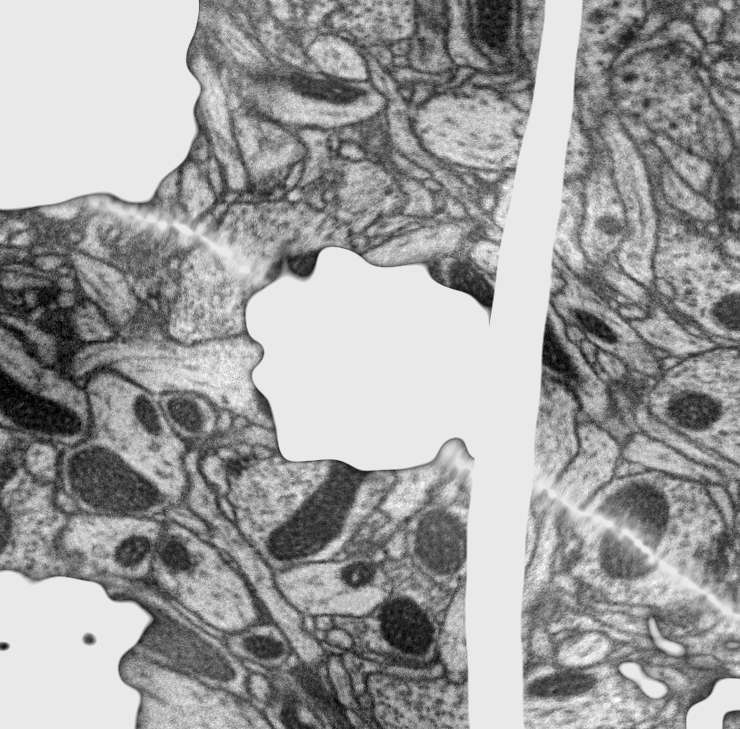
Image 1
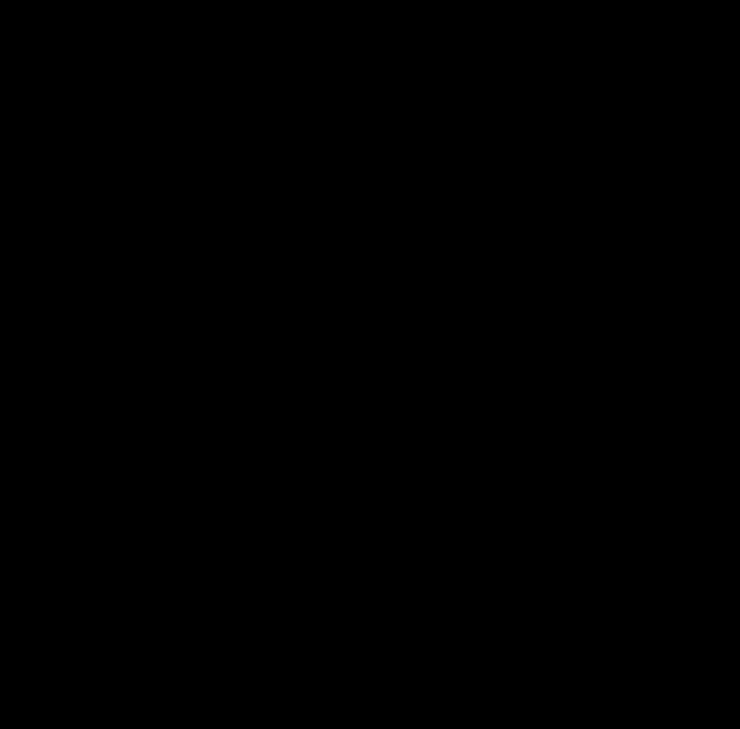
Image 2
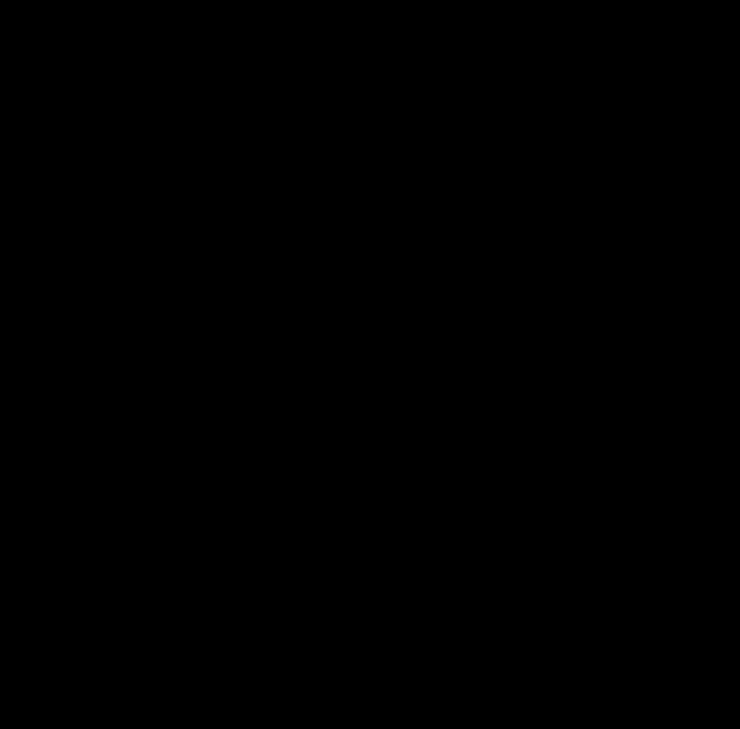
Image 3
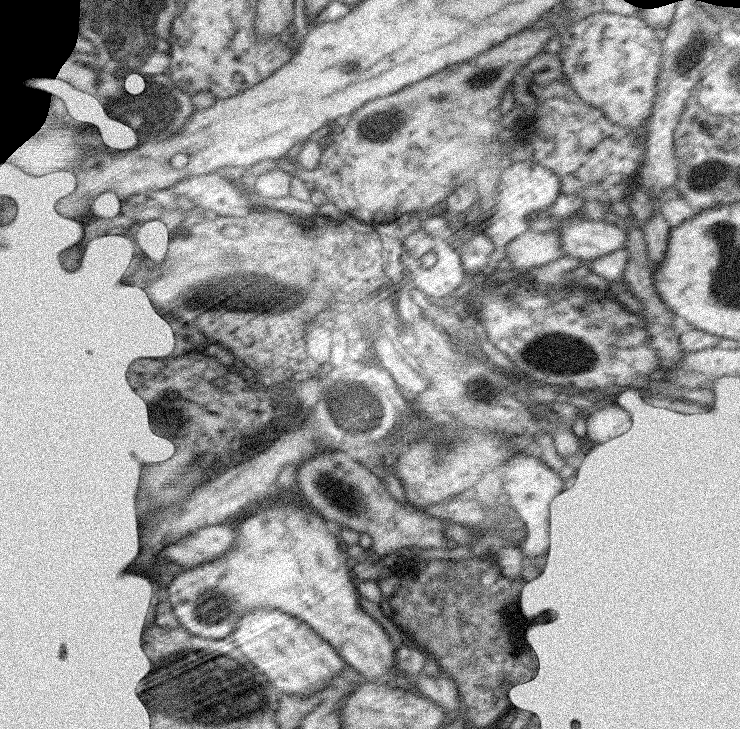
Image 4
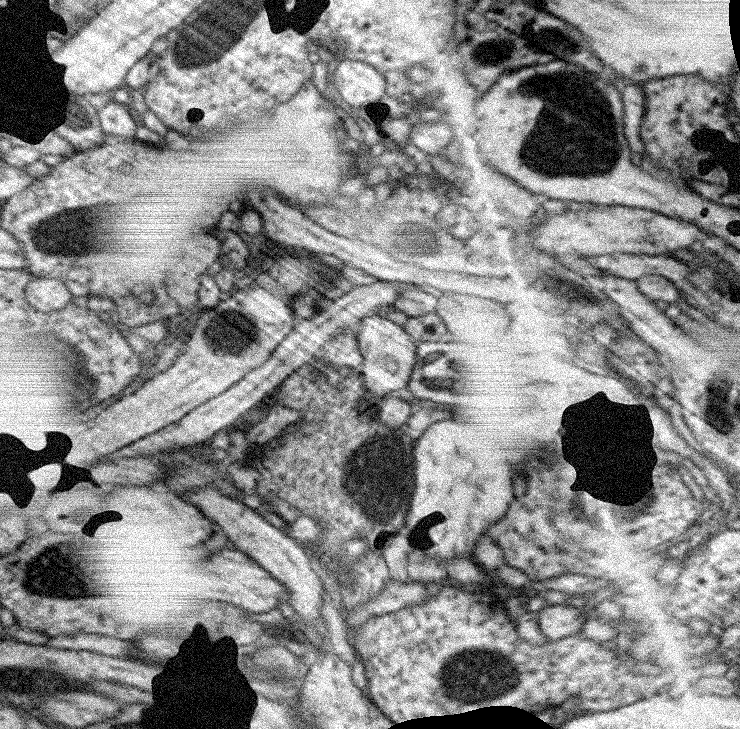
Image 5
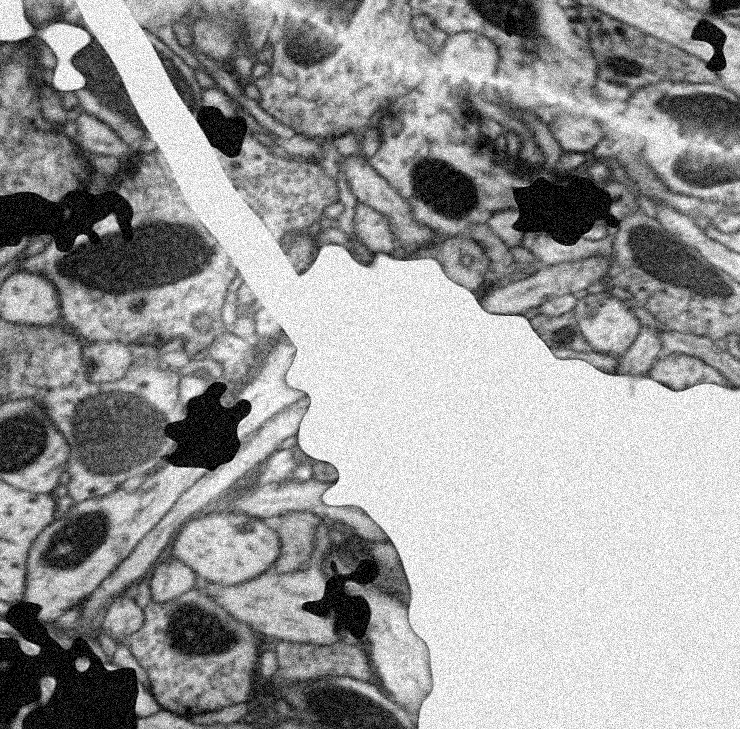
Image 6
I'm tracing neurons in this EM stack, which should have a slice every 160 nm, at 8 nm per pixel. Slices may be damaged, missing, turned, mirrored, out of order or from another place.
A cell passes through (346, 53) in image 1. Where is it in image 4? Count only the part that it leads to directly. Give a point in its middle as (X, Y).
(522, 189)

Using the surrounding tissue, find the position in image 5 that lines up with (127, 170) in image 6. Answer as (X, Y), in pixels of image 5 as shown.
(64, 165)

